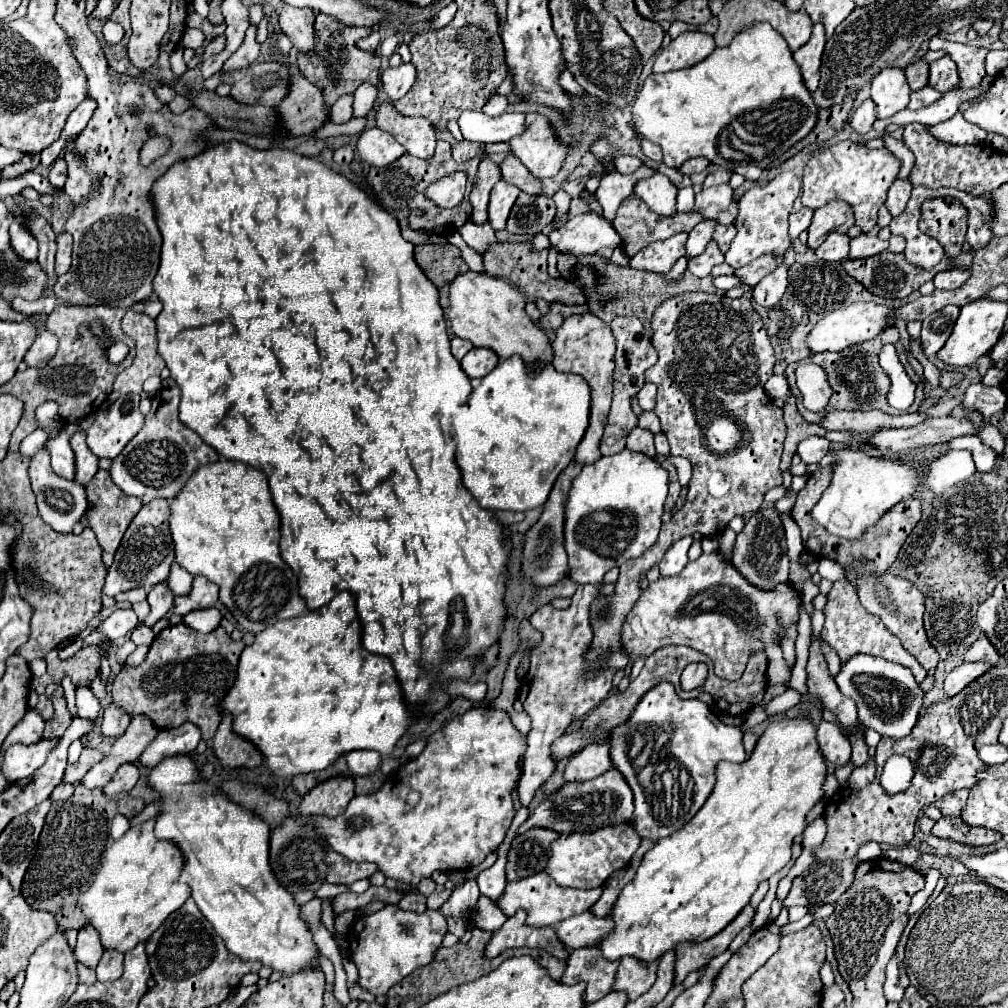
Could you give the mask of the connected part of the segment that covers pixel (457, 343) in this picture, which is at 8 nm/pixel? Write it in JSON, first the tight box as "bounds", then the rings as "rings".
{"bounds":[451,336,473,361],"rings":[[[455,336],[455,338],[451,340],[451,352],[459,361],[471,348],[473,348],[471,342],[467,342],[467,340],[463,340],[463,338],[457,338],[457,336]]]}

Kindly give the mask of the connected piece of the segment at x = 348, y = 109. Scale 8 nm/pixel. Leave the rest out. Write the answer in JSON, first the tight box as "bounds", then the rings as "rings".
{"bounds":[330,94,354,124],"rings":[[[347,94],[338,99],[338,101],[330,108],[330,120],[337,124],[343,124],[352,118],[354,97]]]}

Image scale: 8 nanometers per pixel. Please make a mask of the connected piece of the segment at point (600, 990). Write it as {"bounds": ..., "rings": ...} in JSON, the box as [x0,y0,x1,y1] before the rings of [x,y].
{"bounds":[561,946,619,1002],"rings":[[[599,946],[579,948],[569,956],[567,970],[561,978],[563,984],[587,982],[585,1002],[597,1002],[607,992],[611,992],[611,982],[615,982],[615,966],[619,962],[607,962],[603,954],[599,954]]]}

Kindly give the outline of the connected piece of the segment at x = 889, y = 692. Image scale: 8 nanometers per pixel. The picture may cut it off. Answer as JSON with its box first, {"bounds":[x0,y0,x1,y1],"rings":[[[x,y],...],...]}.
{"bounds":[835,654,925,738],"rings":[[[855,654],[851,660],[843,662],[835,682],[845,696],[855,700],[863,726],[873,728],[889,738],[903,738],[911,732],[925,698],[925,692],[915,682],[911,670],[869,654]]]}

